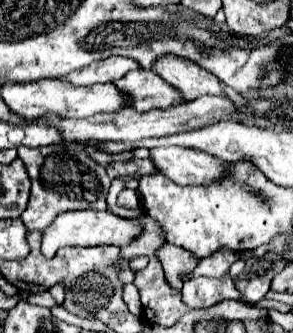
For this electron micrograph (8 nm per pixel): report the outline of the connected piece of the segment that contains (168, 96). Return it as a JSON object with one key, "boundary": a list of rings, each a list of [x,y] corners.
{"boundary":[[[132,71],[126,73],[116,87],[120,87],[124,93],[128,93],[134,99],[134,109],[138,111],[150,111],[150,109],[166,109],[172,105],[178,105],[184,101],[182,93],[158,77],[154,71]]]}

